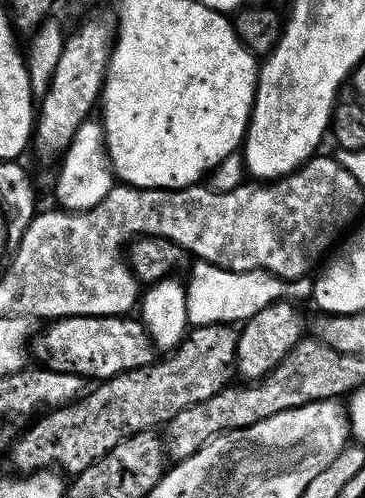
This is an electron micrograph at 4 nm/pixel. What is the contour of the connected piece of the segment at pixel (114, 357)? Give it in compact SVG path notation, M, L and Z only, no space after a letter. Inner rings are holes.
M72 315L54 320L46 326L47 347L41 343L35 353L53 372L75 374L84 379L91 377L93 381L111 379L121 372L156 362L157 351L143 322L131 318L129 315Z

